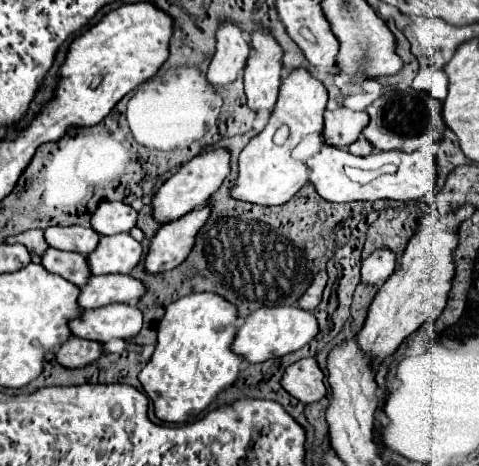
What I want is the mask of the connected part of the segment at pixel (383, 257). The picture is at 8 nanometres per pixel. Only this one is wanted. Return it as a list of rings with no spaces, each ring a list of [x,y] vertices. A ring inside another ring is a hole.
[[[380,247],[370,257],[362,259],[362,283],[368,285],[382,285],[390,273],[396,269],[396,255],[392,251],[386,251],[386,247]]]

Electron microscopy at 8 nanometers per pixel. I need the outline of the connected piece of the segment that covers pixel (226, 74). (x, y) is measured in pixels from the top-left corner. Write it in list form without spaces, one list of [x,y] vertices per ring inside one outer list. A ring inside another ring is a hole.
[[[232,19],[218,21],[216,29],[216,53],[208,69],[208,81],[212,85],[226,85],[242,75],[246,57],[250,55],[250,45],[244,33]]]

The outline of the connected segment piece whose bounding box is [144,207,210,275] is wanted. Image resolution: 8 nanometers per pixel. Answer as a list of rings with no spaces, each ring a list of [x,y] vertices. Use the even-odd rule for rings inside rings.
[[[194,209],[174,223],[166,223],[158,229],[148,245],[148,255],[144,257],[144,269],[150,275],[166,273],[178,267],[194,247],[194,237],[198,229],[208,219],[210,209]]]

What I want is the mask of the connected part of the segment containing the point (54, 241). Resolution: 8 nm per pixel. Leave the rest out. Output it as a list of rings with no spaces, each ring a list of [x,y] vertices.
[[[72,225],[72,227],[48,227],[44,231],[48,247],[60,249],[60,251],[76,251],[80,255],[86,255],[96,249],[100,235],[94,233],[92,227]]]

